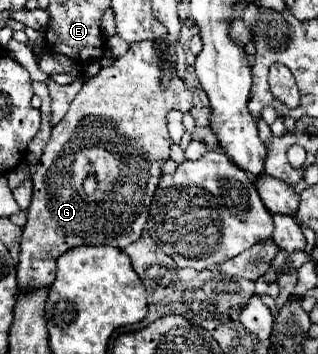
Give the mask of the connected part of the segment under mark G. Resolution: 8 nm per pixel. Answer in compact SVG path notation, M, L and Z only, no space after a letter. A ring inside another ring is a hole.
M152 41L132 43L124 57L118 57L112 67L100 69L96 77L82 85L82 91L72 101L66 117L52 127L50 141L36 163L32 173L34 197L28 209L28 221L22 233L22 249L18 263L18 291L44 289L52 285L56 273L56 259L70 247L78 245L112 245L124 249L128 243L136 241L148 219L148 207L154 189L160 181L160 167L170 157L170 133L166 127L166 115L172 109L188 111L192 109L192 91L184 85L180 77L172 77L168 87L160 87L160 67ZM124 145L134 149L134 171L130 171L130 153L116 151ZM94 173L98 179L98 191L84 195L82 181L86 175Z

